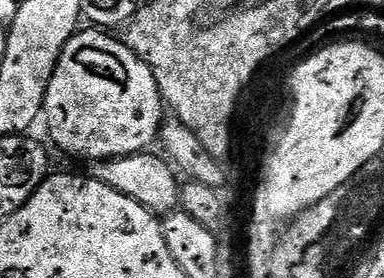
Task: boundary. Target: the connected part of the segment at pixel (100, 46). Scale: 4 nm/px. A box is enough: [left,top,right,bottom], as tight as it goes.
[43,27,166,163]

